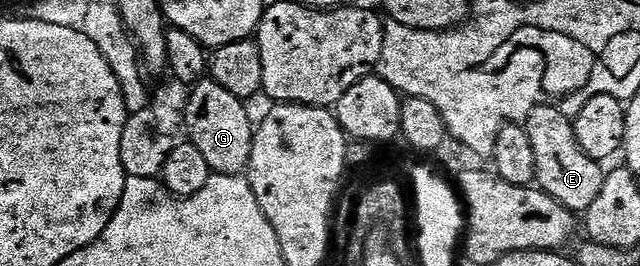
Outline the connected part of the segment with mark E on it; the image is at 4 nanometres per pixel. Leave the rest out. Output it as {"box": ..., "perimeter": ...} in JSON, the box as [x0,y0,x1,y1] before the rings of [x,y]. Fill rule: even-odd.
{"box":[523,104,606,210],"perimeter":[[[542,104],[531,111],[523,125],[527,136],[531,136],[531,148],[535,148],[536,185],[569,210],[589,210],[595,204],[595,196],[599,196],[599,188],[603,188],[606,171],[602,163],[588,158],[583,148],[579,148],[570,118],[560,106]]]}

